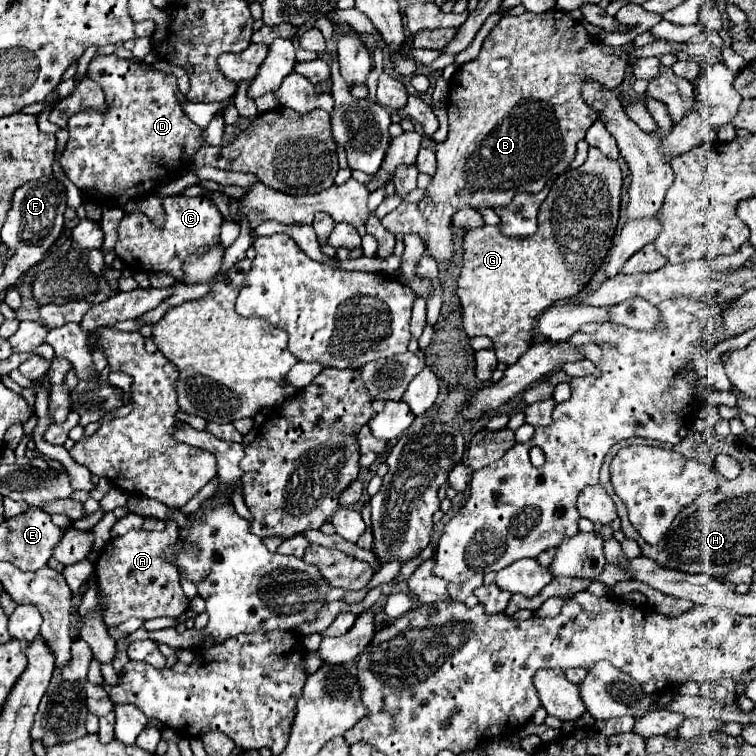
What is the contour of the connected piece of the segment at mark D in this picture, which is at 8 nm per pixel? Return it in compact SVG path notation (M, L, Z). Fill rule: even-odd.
M115 54L95 56L87 70L89 78L101 86L105 92L107 110L103 114L95 110L81 110L73 114L67 122L69 140L61 156L61 166L67 172L69 180L93 202L101 206L121 206L129 202L157 194L169 180L177 178L181 170L191 168L193 154L207 144L205 130L191 122L183 112L183 102L177 98L177 76L153 68L151 64L141 64L135 60L121 60Z

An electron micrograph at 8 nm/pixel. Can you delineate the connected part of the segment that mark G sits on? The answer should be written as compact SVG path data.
M591 146L589 156L583 166L567 170L561 174L545 202L539 208L539 228L533 236L527 238L509 238L501 234L501 224L481 226L465 234L463 244L463 270L459 278L459 300L463 308L463 330L469 336L489 336L493 340L495 354L499 362L517 362L521 354L531 344L531 332L537 324L537 318L545 308L553 306L557 300L575 296L601 266L615 226L619 220L619 202L621 202L621 168L617 160L607 158L599 148Z

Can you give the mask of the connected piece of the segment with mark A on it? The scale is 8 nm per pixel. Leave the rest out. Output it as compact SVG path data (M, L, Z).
M167 520L167 528L161 532L129 530L125 536L109 540L100 552L94 566L99 594L103 600L103 622L117 626L129 618L179 618L189 608L189 598L179 584L179 570L173 560L165 558L165 550L177 544L179 528L173 520Z

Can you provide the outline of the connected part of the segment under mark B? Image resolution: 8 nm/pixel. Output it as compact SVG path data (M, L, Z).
M549 10L549 12L541 12L541 14L533 14L533 12L523 12L521 16L505 16L501 18L501 22L491 30L491 34L485 38L483 42L483 48L479 52L479 56L467 64L463 64L455 74L453 78L449 80L449 98L447 98L447 114L449 114L449 134L447 134L447 140L445 142L439 142L435 146L435 156L437 156L437 172L435 176L431 178L431 184L425 188L427 196L421 200L421 202L415 202L415 204L409 204L409 202L401 202L393 212L389 212L381 224L395 232L395 234L417 234L423 238L425 242L425 250L431 258L437 260L437 264L441 266L447 266L453 256L455 256L455 234L451 230L451 218L453 214L459 210L459 208L505 208L509 206L509 202L513 200L515 194L519 192L529 192L529 194L537 194L545 188L545 184L553 178L557 178L561 172L565 172L569 168L569 164L573 162L575 158L575 144L579 140L585 138L585 132L587 128L599 118L597 110L593 110L589 104L583 102L583 96L581 96L581 90L585 86L585 82L593 80L609 90L615 90L621 82L623 82L623 76L625 76L625 68L627 68L627 50L633 46L633 42L621 46L621 54L611 54L611 46L607 46L605 42L601 40L593 40L589 36L589 32L581 26L581 22L573 20L569 14L565 14L563 10Z

